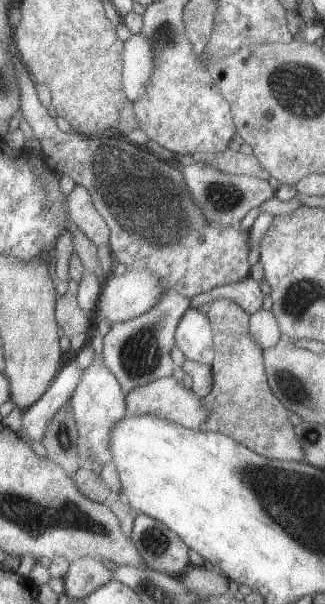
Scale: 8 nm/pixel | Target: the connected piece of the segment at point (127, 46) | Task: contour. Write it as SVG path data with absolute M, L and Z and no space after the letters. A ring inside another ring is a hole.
M142 33L133 34L124 43L123 83L124 94L130 102L136 102L146 92L146 84L154 70L154 48L150 38Z

